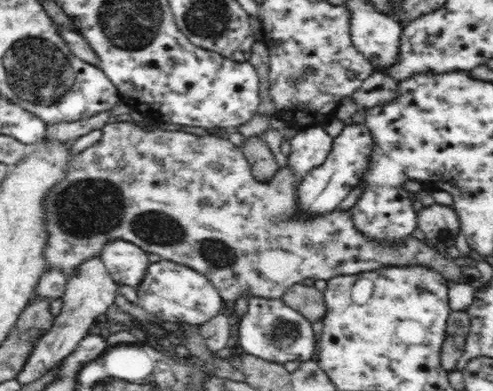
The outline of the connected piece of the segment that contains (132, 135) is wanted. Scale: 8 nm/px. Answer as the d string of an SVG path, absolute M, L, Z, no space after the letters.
M121 119L119 122L107 123L101 128L101 138L97 144L89 146L80 154L73 155L69 160L69 168L67 169L65 178L59 181L52 189L47 191L43 201L43 210L46 212L45 224L46 233L48 234L47 242L43 251L46 258L46 270L58 268L67 275L73 271L81 262L85 262L87 258L100 256L105 244L111 240L124 240L132 242L139 248L142 248L148 254L159 254L162 260L173 261L180 265L191 267L193 270L205 275L211 282L212 286L218 291L220 297L225 301L237 301L243 294L250 294L250 297L265 298L267 300L282 300L283 294L291 288L292 284L301 283L305 278L315 278L316 280L326 280L339 275L352 275L362 272L377 270L378 268L393 265L393 266L411 266L423 265L433 269L447 279L449 284L459 281L461 278L460 266L454 262L445 259L434 248L431 248L426 241L413 238L411 235L405 238L404 242L397 244L388 244L388 242L380 242L380 240L371 240L363 236L353 224L352 211L339 212L337 209L327 214L319 214L319 216L300 216L296 201L296 190L300 185L301 180L297 180L292 173L291 167L287 166L283 169L278 169L274 178L267 183L256 182L255 177L251 172L251 167L241 148L237 148L232 144L227 137L217 137L215 134L205 136L197 136L192 133L180 131L168 131L159 128L145 129L137 125L136 122L129 122Z

